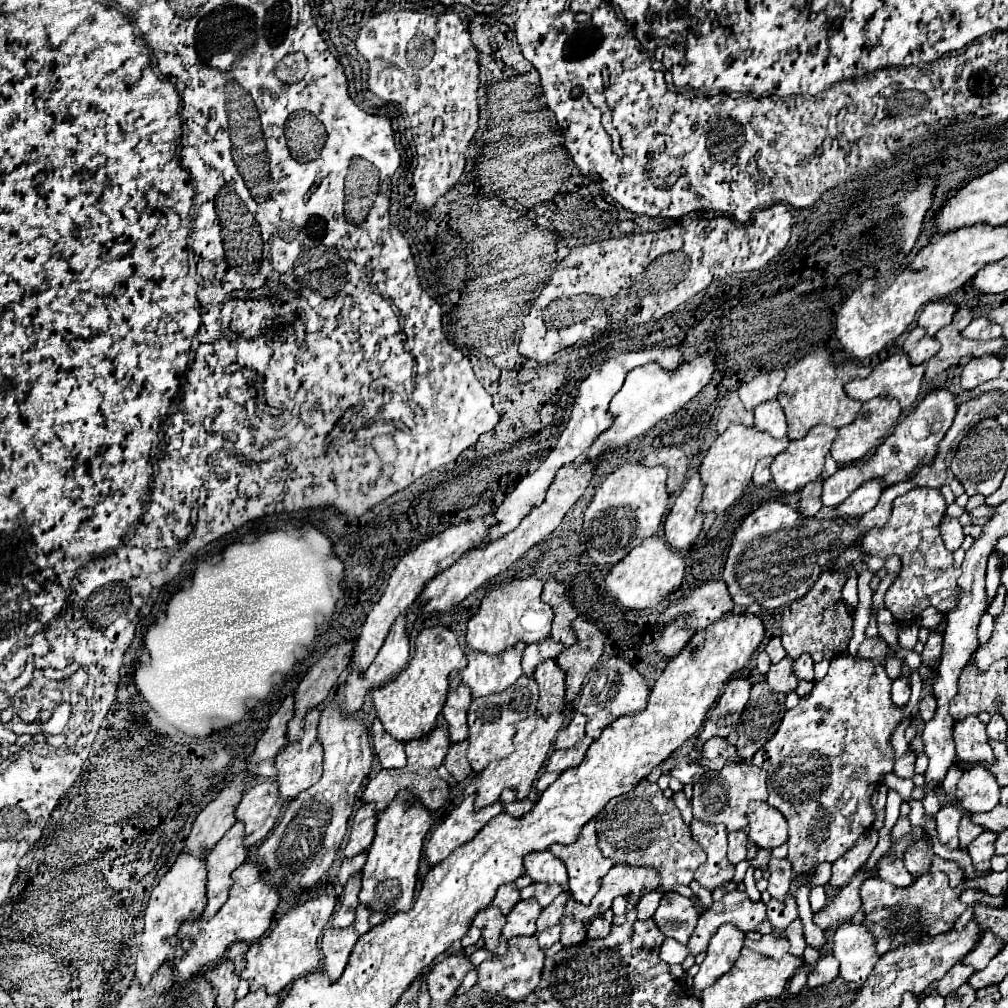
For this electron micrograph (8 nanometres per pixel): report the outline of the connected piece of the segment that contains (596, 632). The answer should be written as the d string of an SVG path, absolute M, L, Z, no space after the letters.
M577 617L573 621L573 629L577 633L577 643L573 647L565 647L563 653L557 657L557 665L567 673L565 703L571 703L579 695L585 675L601 657L605 645L605 635L591 621Z

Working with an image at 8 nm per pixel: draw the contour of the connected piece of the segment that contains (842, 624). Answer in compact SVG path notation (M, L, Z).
M857 545L845 549L841 557L833 563L833 571L825 571L821 579L815 583L815 587L803 599L785 607L781 623L781 641L791 659L809 653L813 661L821 661L821 659L833 659L835 655L847 651L849 639L853 637L853 617L847 613L847 603L841 597L841 589L847 581L847 571L851 567L855 567L859 573L867 569Z

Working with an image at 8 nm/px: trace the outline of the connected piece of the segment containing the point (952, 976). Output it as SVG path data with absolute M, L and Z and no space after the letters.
M957 963L953 969L949 969L949 973L941 979L941 981L937 981L937 983L933 983L923 995L919 995L919 999L923 999L927 993L931 993L933 989L937 989L939 991L939 995L943 995L943 997L947 997L949 993L953 993L957 987L961 987L963 983L967 983L969 981L969 977L973 975L973 967L971 965L965 965L965 963Z

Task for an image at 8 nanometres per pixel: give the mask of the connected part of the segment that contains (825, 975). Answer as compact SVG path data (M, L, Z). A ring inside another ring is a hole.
M827 953L819 959L815 969L809 973L807 987L819 987L819 985L825 985L829 981L835 981L837 977L839 977L839 963L831 953Z

